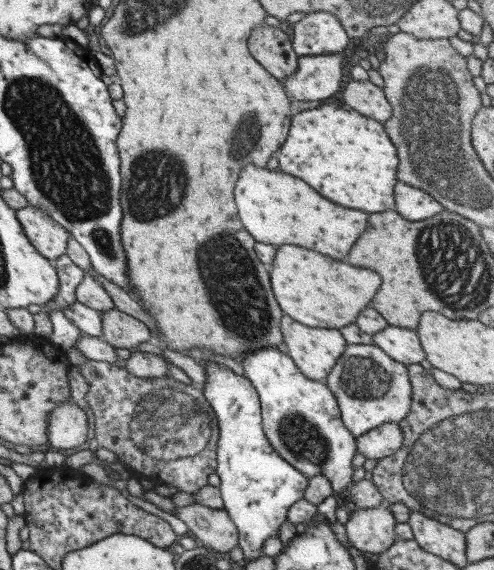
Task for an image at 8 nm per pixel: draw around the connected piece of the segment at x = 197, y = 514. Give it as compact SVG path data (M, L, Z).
M191 503L184 507L175 506L173 515L185 523L199 545L203 544L213 553L227 553L237 546L236 526L222 508L215 510Z

